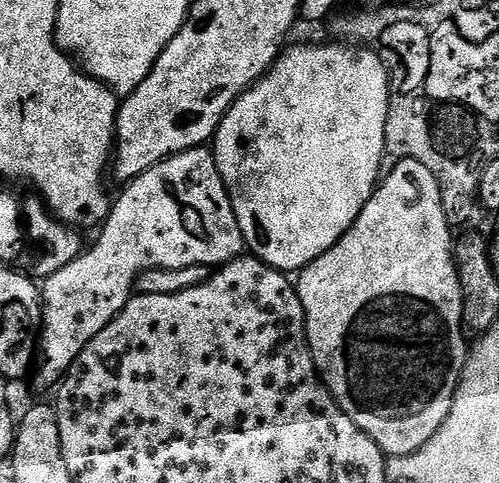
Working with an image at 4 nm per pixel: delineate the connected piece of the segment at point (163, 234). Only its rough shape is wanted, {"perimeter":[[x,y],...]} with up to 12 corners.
{"perimeter":[[212,149],[124,187],[41,290],[56,387],[143,272],[246,253]]}

